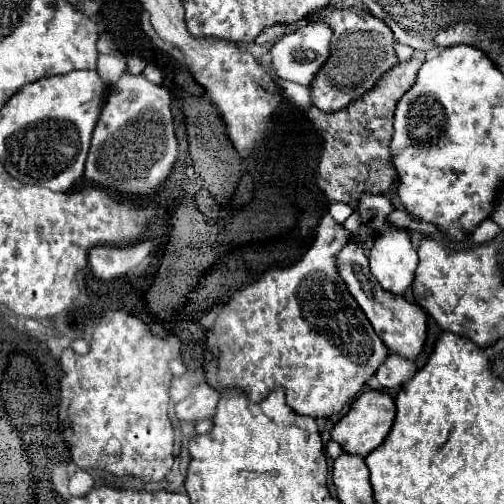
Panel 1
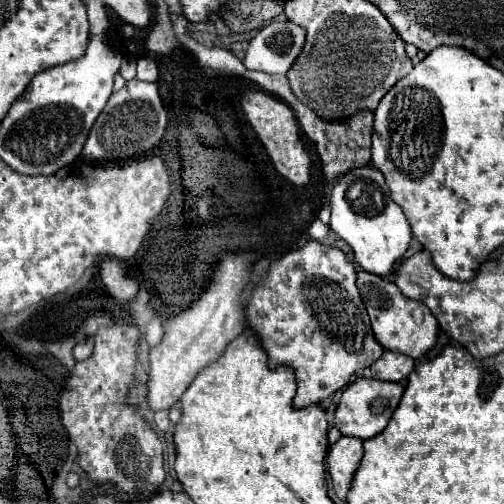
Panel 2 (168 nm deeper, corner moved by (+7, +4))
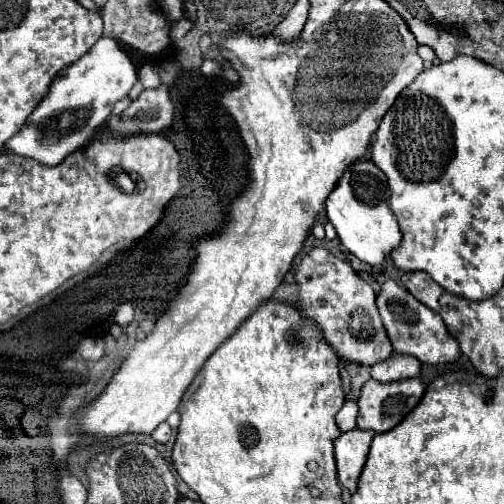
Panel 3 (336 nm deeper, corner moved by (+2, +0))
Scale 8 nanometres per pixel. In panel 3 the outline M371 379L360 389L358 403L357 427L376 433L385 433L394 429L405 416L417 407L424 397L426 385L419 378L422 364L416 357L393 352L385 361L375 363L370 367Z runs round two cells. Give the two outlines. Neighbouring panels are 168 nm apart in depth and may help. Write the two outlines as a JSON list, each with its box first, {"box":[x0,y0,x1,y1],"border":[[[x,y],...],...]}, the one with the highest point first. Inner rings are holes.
[{"box":[370,352,422,382],"border":[[[393,352],[385,361],[370,367],[371,378],[380,382],[420,377],[422,364],[416,357]]]},{"box":[356,378,426,433],"border":[[[418,378],[400,379],[400,381],[380,382],[369,379],[360,389],[361,396],[356,401],[358,403],[357,427],[376,433],[385,433],[394,429],[405,416],[417,407],[417,404],[424,397],[426,385]]]}]

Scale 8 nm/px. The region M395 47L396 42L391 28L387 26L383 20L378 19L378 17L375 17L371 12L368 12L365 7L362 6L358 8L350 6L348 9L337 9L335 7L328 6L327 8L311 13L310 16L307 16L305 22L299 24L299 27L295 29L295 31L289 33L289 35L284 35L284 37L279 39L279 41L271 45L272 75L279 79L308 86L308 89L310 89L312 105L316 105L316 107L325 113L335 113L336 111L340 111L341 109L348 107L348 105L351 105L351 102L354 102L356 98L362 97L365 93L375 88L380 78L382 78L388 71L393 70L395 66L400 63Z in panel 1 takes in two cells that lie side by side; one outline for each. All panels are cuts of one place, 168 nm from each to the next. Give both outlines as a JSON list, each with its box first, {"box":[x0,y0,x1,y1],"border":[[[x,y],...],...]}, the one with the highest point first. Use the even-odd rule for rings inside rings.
[{"box":[306,6,400,113],"border":[[[328,6],[311,13],[306,21],[326,23],[332,31],[328,61],[319,68],[311,86],[308,86],[312,105],[325,113],[348,107],[356,98],[375,88],[380,78],[400,63],[393,31],[363,6],[348,9]]]},{"box":[271,21,332,86],"border":[[[305,21],[299,24],[295,31],[284,35],[279,41],[271,45],[271,65],[273,77],[311,86],[319,68],[325,65],[330,54],[332,31],[326,23]]]}]

